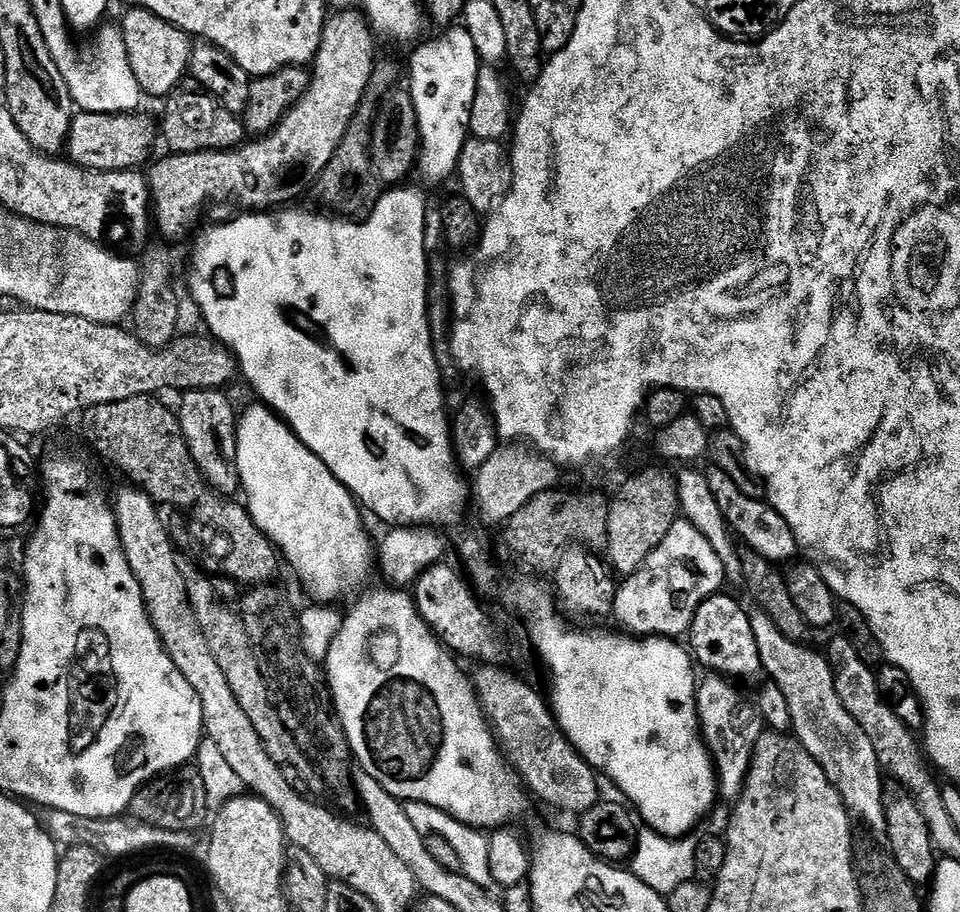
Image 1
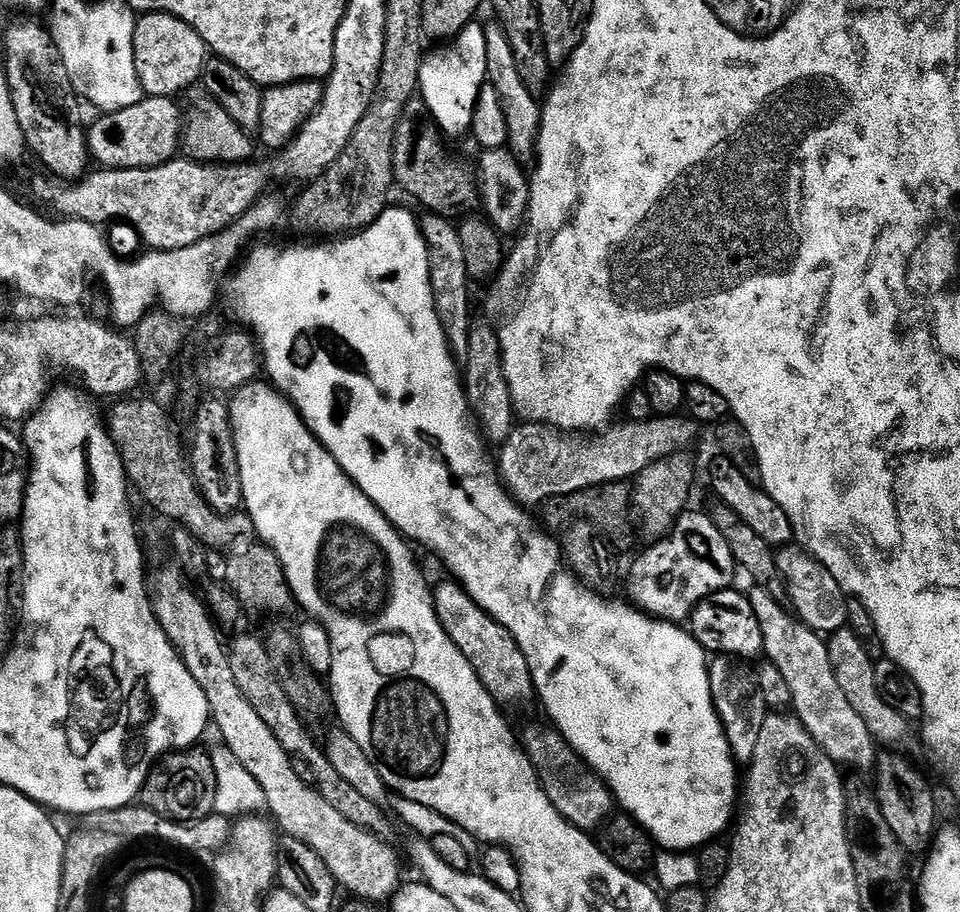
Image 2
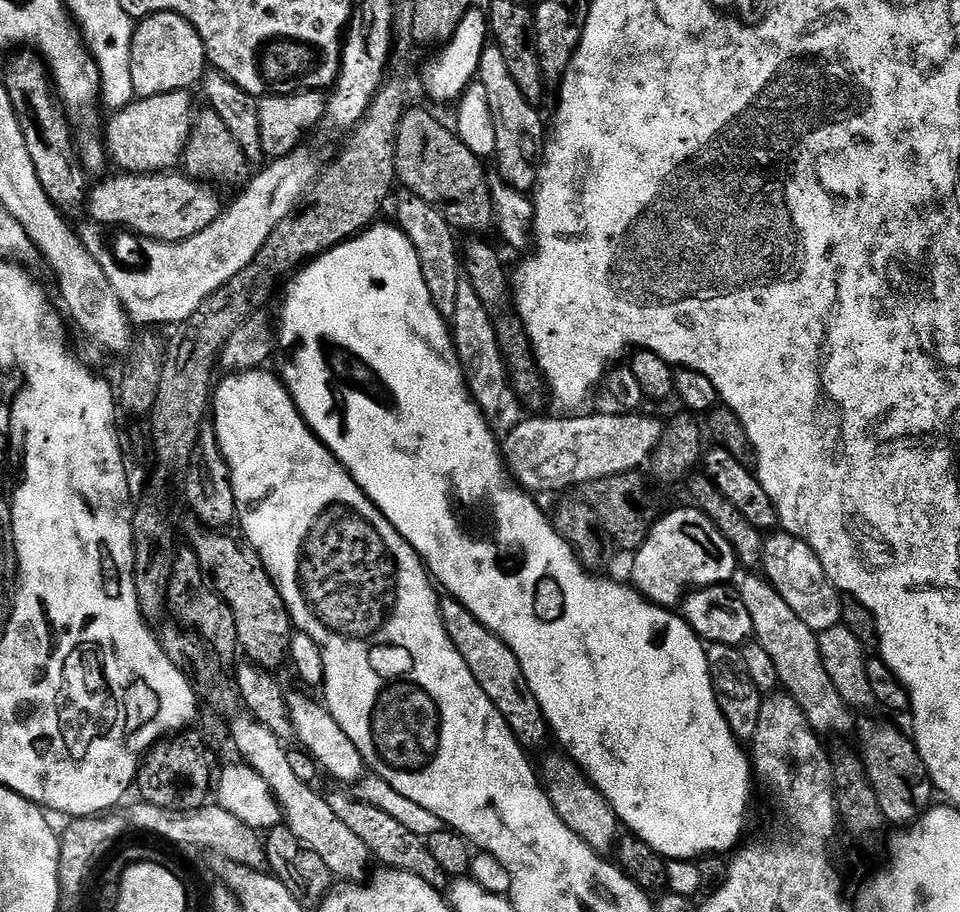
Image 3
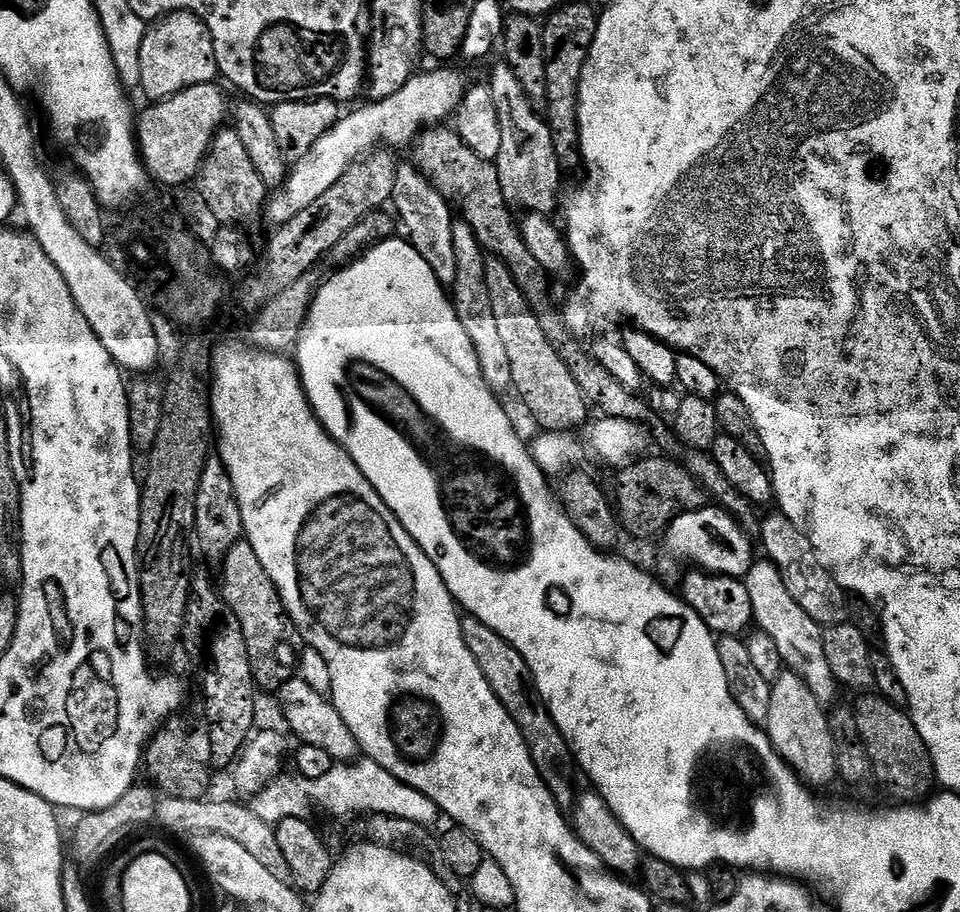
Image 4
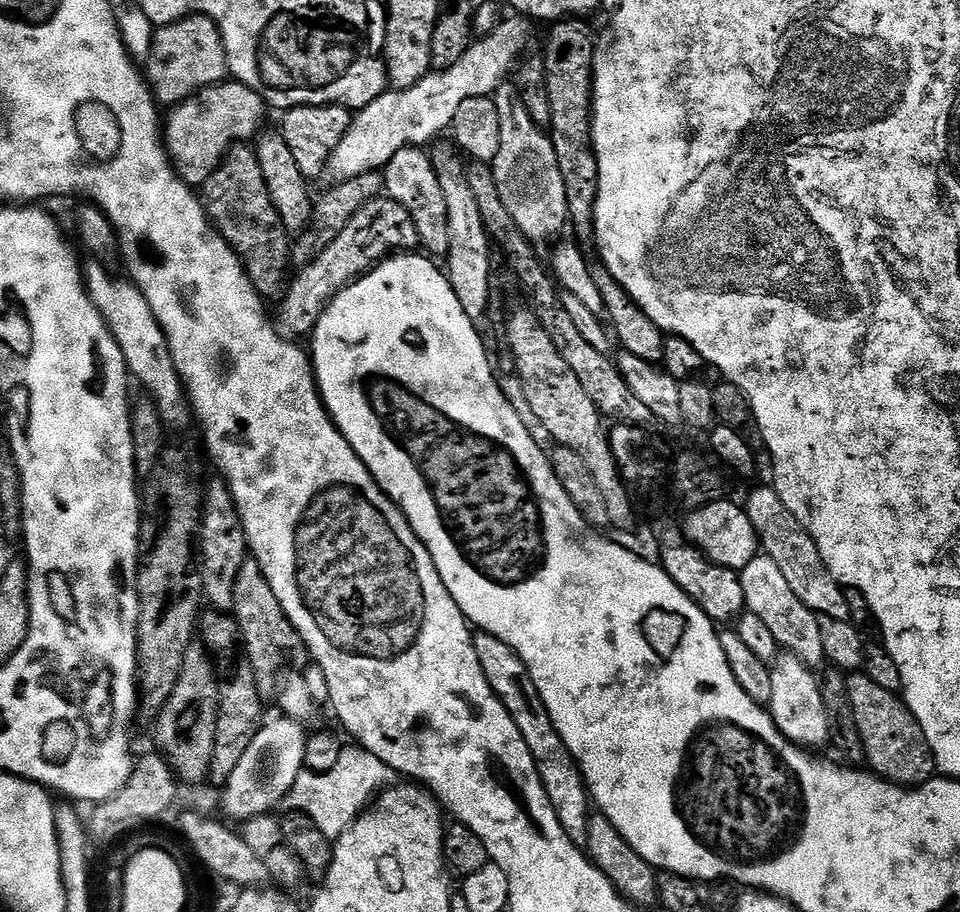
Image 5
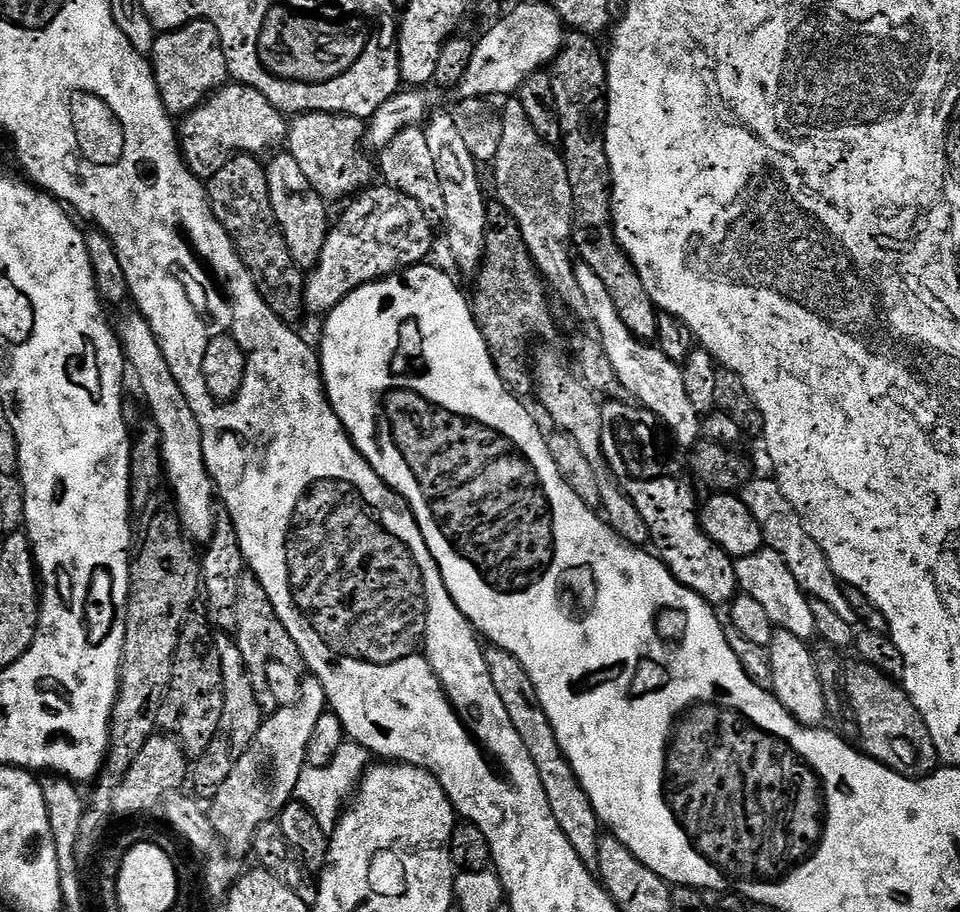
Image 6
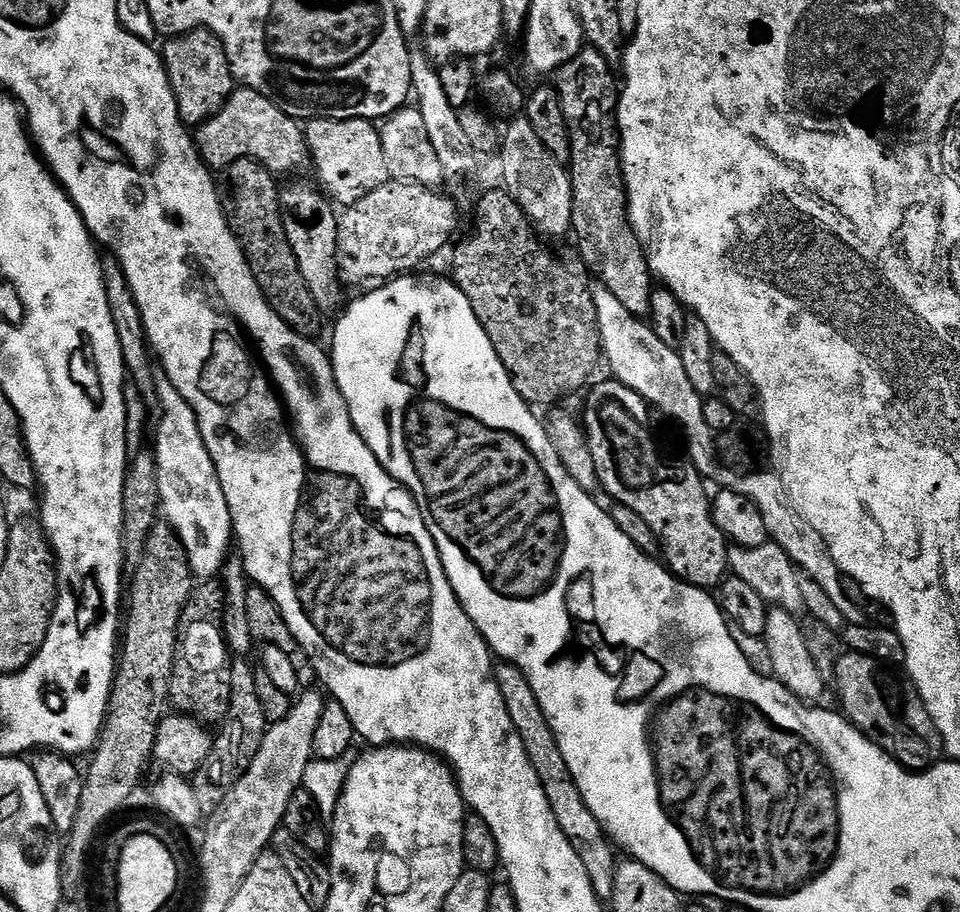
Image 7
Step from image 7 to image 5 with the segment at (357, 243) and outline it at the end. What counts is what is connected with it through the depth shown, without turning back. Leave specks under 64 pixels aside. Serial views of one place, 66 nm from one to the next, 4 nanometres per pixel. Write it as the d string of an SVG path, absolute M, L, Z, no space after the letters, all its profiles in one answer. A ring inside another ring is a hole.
M381 194L376 199L366 202L346 222L346 230L334 238L320 251L316 259L299 269L300 273L291 277L290 283L279 301L274 323L281 336L285 338L307 337L316 329L316 323L328 304L347 284L364 275L370 268L375 268L389 254L404 254L417 247L416 227L410 214L398 202Z

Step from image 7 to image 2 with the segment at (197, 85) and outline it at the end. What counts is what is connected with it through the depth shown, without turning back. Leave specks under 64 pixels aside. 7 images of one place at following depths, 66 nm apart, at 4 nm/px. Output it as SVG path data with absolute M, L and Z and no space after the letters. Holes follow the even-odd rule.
M149 12L141 15L136 22L133 36L133 66L137 70L145 97L171 96L196 84L206 59L206 45L189 24L170 16L167 12Z

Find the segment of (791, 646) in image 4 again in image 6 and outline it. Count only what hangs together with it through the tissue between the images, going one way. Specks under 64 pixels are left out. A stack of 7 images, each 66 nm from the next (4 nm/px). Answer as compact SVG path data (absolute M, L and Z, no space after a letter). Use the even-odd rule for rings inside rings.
M765 546L754 554L739 557L735 561L735 566L739 591L745 596L754 598L766 610L770 622L777 629L789 631L790 634L805 642L811 641L816 636L812 600L805 596L798 582L794 582L794 574L790 574L780 554L773 548Z

